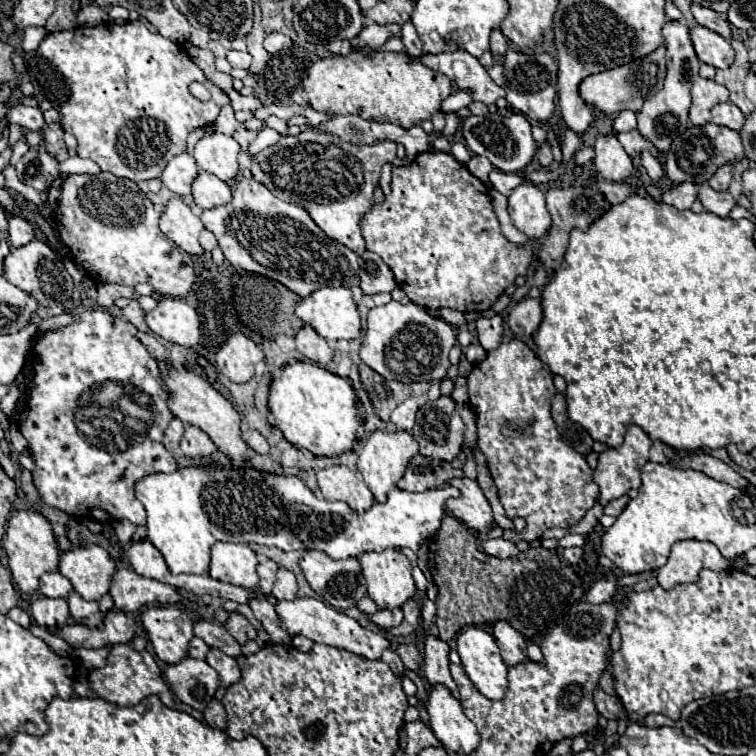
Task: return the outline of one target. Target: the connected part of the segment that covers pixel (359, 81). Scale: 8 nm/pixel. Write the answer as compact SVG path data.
M352 50L346 58L328 56L314 62L304 78L304 92L310 98L310 106L318 112L332 116L358 114L364 120L410 128L440 112L442 100L452 92L452 82L444 74L412 62L406 54Z

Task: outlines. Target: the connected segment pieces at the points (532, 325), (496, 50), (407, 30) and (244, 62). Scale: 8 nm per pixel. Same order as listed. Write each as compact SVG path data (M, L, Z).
M534 298L520 300L514 308L508 312L508 328L522 340L528 340L536 334L540 322L542 322L542 304Z
M496 28L496 30L492 32L492 36L490 36L490 50L492 50L492 54L498 56L498 58L502 58L502 56L506 54L508 48L510 48L508 38L506 38L506 36Z
M410 20L404 22L402 28L400 28L400 32L402 32L402 42L404 42L406 50L408 50L412 56L422 56L422 54L424 54L422 42L420 42L416 30L414 30L414 24L412 24Z
M228 50L226 60L232 64L232 68L248 68L252 62L252 56L248 52L238 52L238 50Z

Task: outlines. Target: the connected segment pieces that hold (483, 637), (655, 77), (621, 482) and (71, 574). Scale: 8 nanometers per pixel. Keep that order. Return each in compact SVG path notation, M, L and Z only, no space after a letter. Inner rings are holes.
M470 626L458 634L456 650L474 686L486 698L502 700L508 690L508 666L500 656L494 636L478 626Z
M660 46L652 54L648 54L644 58L638 58L638 60L634 60L630 64L624 64L624 66L618 66L618 68L612 68L612 70L604 70L604 72L586 76L578 86L580 98L586 104L594 106L598 112L608 114L608 116L618 114L622 110L638 112L642 108L642 102L646 98L650 98L652 94L656 94L664 84L664 76L666 76L664 52L666 52L666 48Z
M630 426L620 448L608 448L608 450L604 450L600 454L598 466L596 466L592 478L594 478L594 482L600 488L598 502L602 506L606 506L614 498L620 498L630 488L640 488L640 470L648 462L648 450L650 450L650 446L652 446L652 440L648 438L648 434L640 426Z
M86 544L86 546L72 548L70 552L64 552L62 558L60 558L60 568L58 570L72 582L74 590L84 600L100 600L110 590L112 576L116 574L116 562L104 548L100 548L96 544Z

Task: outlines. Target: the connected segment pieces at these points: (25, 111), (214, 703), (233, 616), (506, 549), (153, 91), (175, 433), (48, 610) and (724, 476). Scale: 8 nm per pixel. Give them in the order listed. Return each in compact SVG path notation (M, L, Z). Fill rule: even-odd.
M14 106L6 114L8 122L20 124L26 130L42 130L44 128L44 116L40 108L30 108L30 106Z
M216 698L210 700L210 704L204 710L204 720L208 726L214 726L218 730L226 730L228 720L226 720L226 710L224 710L220 700L216 700Z
M230 612L228 620L226 620L226 630L240 642L244 644L246 640L256 640L256 630L254 626L248 622L246 616L242 616L240 612Z
M490 538L490 540L484 540L482 542L482 550L490 556L496 556L496 558L512 558L518 554L518 548L514 542L510 540L504 540L504 538Z
M140 20L126 24L78 26L66 32L50 32L38 46L38 54L50 60L64 76L70 98L60 106L60 126L78 140L76 152L80 158L94 160L104 172L134 182L160 178L170 158L186 152L186 138L192 130L214 124L222 106L230 100L226 92L214 86L190 56L172 40L150 32ZM192 82L200 82L210 92L208 102L200 102L188 90Z
M174 418L174 420L170 422L170 426L166 428L166 432L164 432L162 444L164 444L170 452L174 452L174 450L180 446L182 434L184 434L184 422L180 422L178 418Z
M38 598L32 602L32 616L38 626L48 630L58 630L64 624L68 624L70 610L68 602L64 598Z
M692 452L692 454L688 454L688 456L682 456L682 458L676 462L676 466L700 470L700 472L704 472L706 476L710 476L710 478L714 478L714 480L722 480L722 482L726 482L726 484L730 484L730 486L734 486L734 488L746 488L746 486L752 488L752 484L750 484L746 478L742 478L738 472L734 472L728 464L724 464L722 460L712 458L712 456L708 456L708 454L702 454L702 452L700 452L700 454Z

